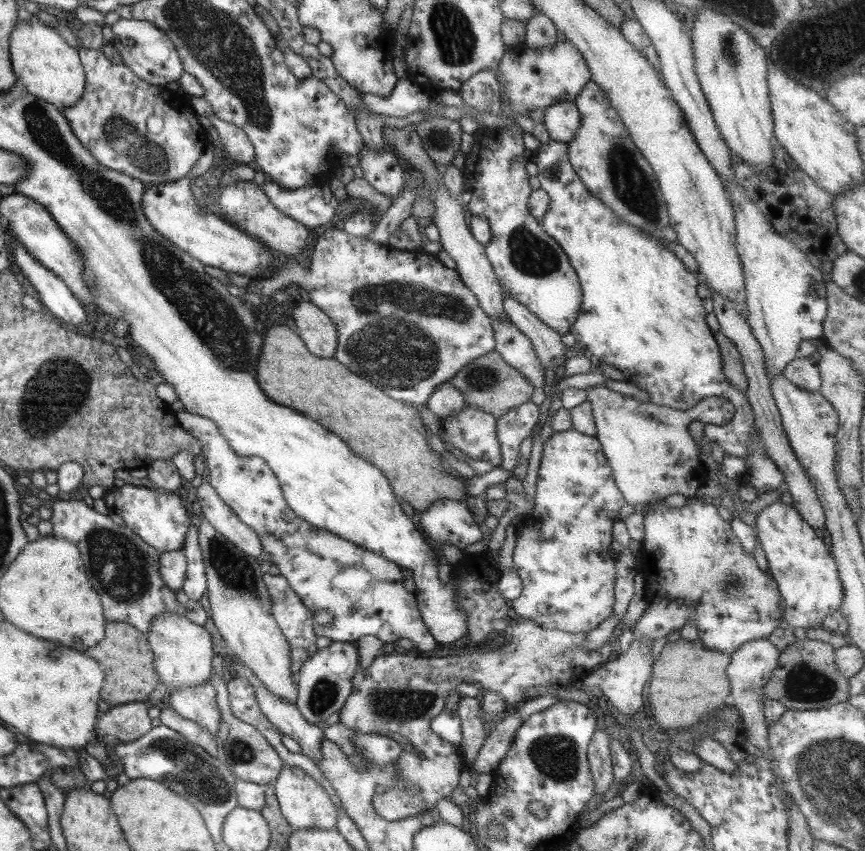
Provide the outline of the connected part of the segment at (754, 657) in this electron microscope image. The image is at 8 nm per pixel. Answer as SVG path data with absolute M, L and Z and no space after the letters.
M768 639L745 642L731 655L730 665L726 668L730 683L727 703L733 705L741 714L743 726L747 731L748 742L760 750L768 750L768 723L765 720L764 687L779 664L778 648Z

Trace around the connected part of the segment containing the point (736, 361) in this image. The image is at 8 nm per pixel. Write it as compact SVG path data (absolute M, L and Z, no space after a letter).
M720 330L714 332L714 336L722 352L724 376L728 378L728 382L730 382L736 390L742 390L742 392L746 394L749 382L744 372L741 354L737 346L729 338L726 338Z

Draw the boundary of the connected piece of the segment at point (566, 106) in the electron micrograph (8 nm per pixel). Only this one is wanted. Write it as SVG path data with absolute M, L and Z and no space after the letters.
M558 102L544 109L544 125L549 138L556 142L569 144L580 129L580 114L575 102Z

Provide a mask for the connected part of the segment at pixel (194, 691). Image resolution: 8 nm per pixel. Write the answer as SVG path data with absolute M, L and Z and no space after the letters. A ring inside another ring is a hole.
M211 680L198 686L168 690L165 704L171 706L184 719L198 724L212 737L218 738L221 712L216 702L216 689Z

